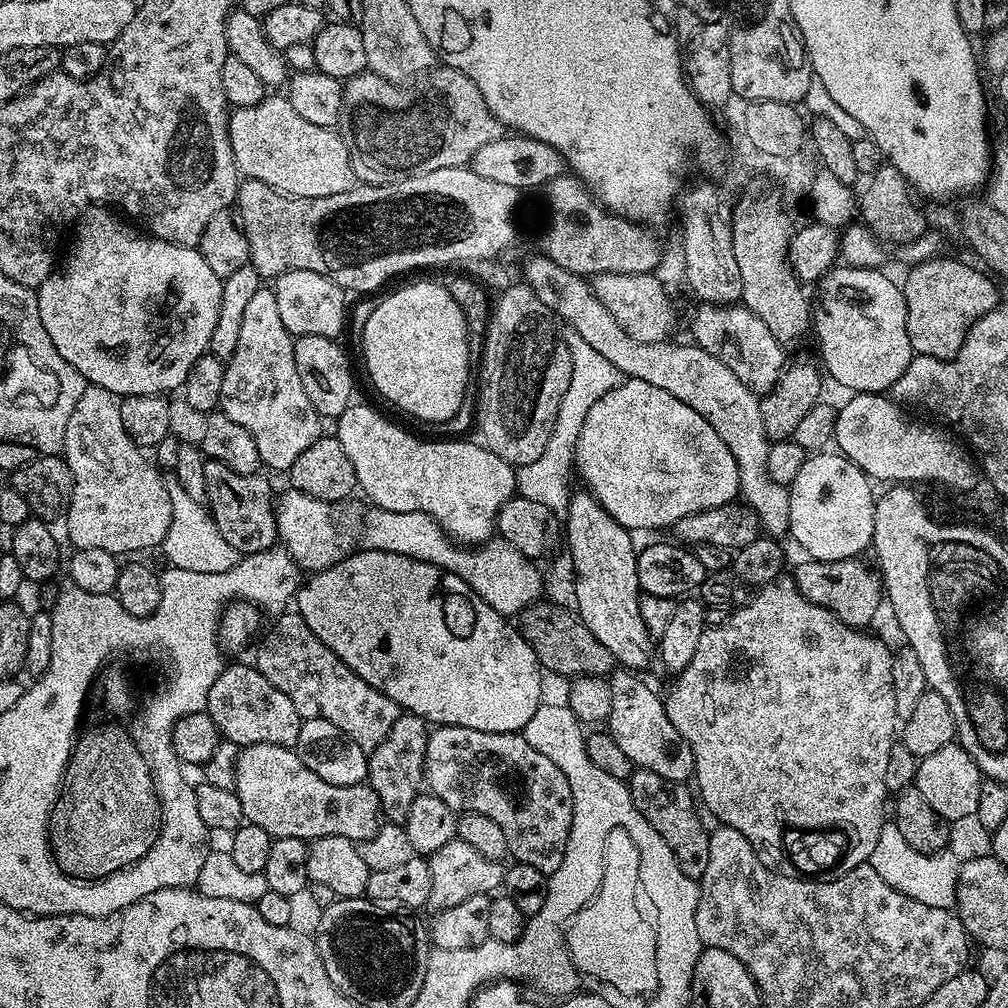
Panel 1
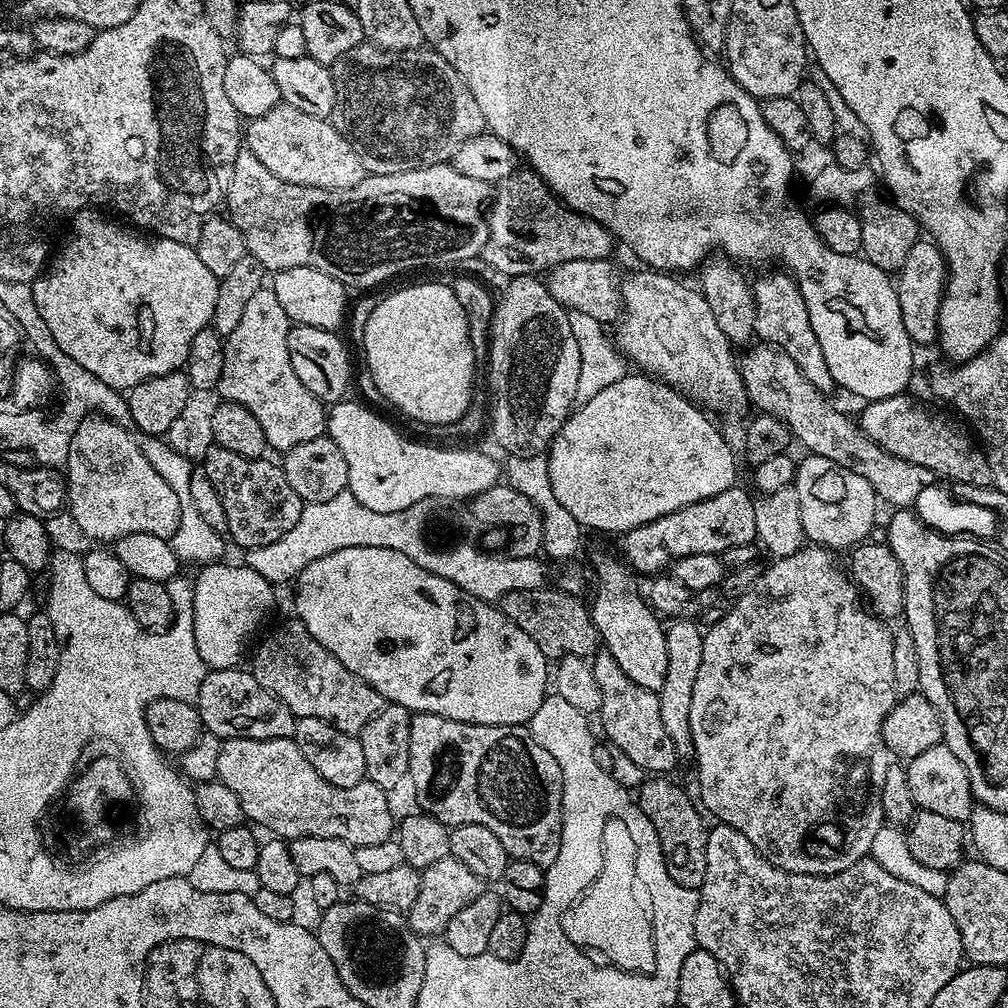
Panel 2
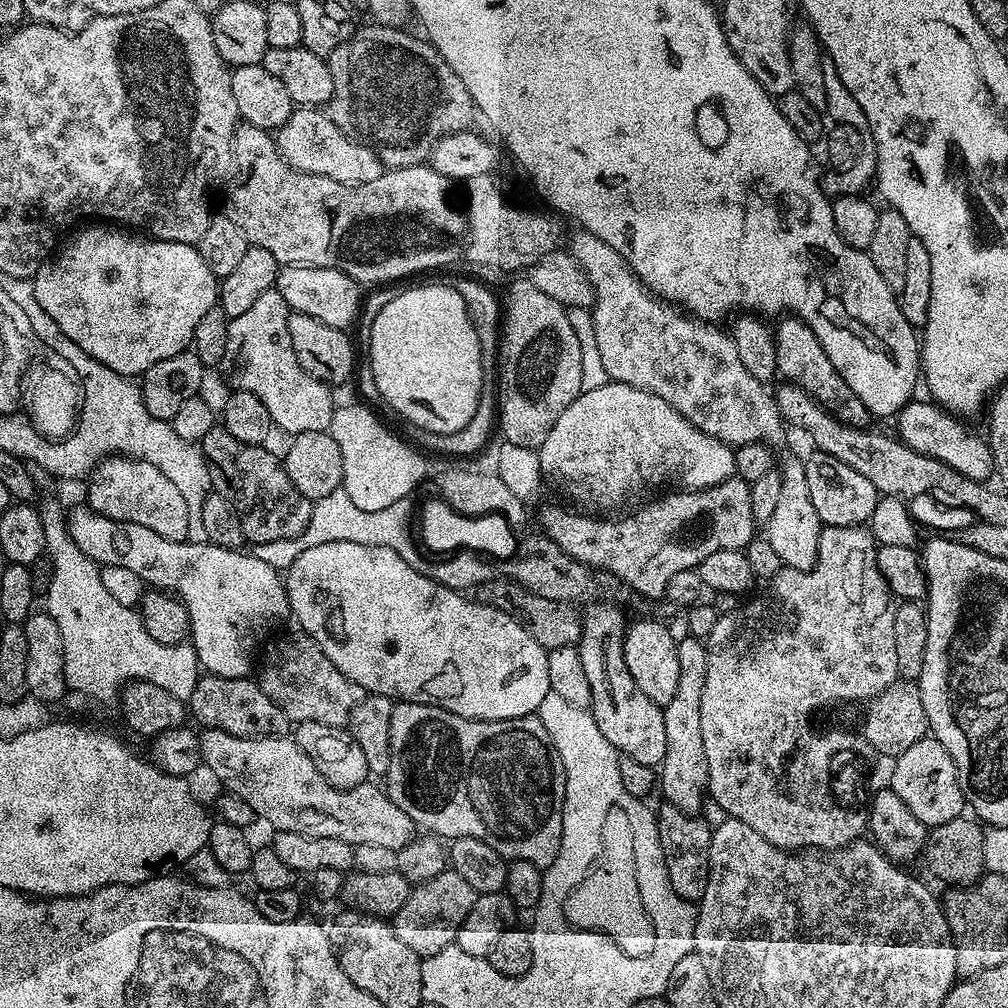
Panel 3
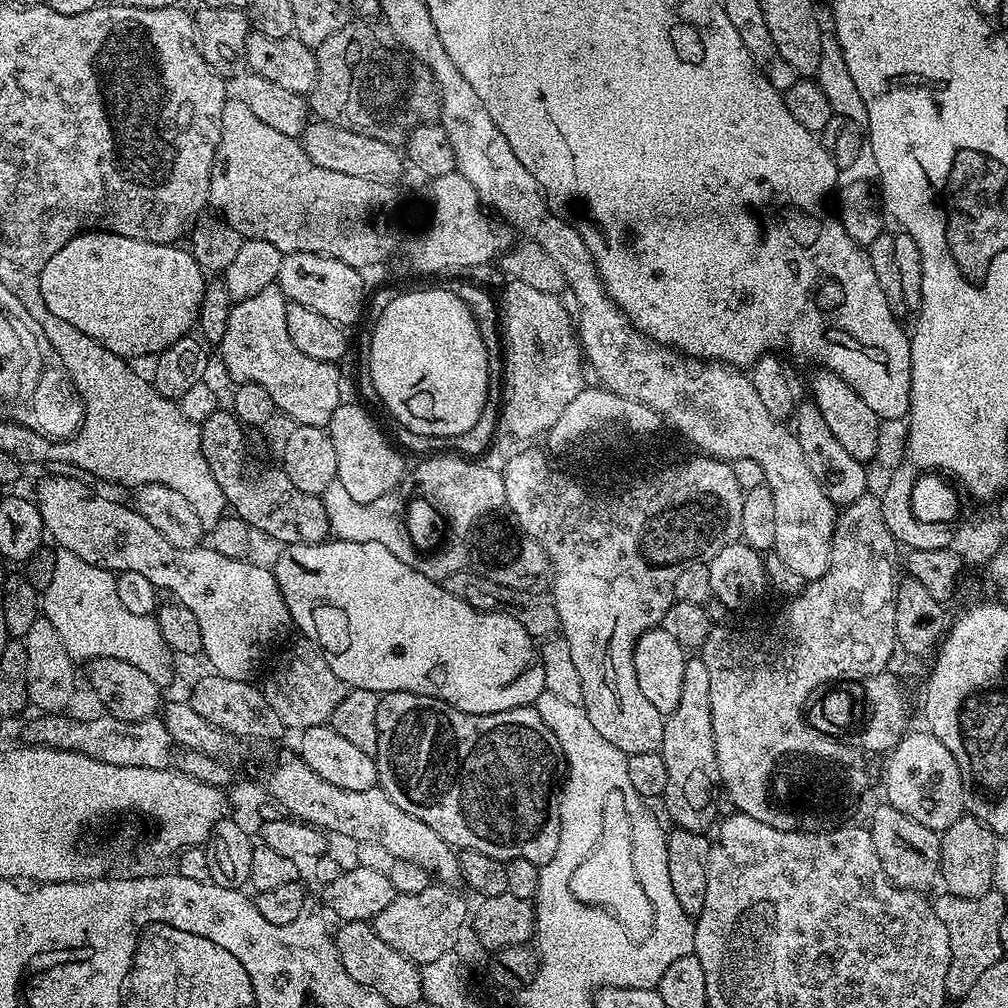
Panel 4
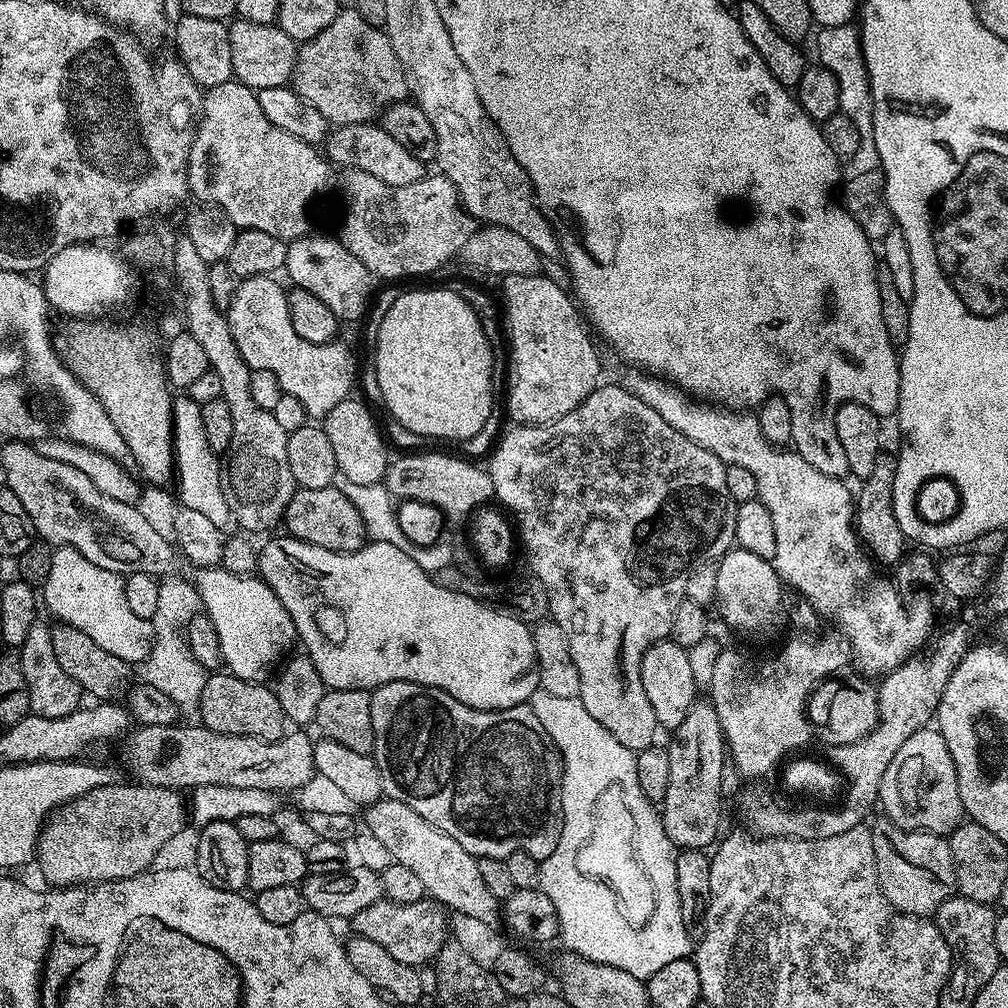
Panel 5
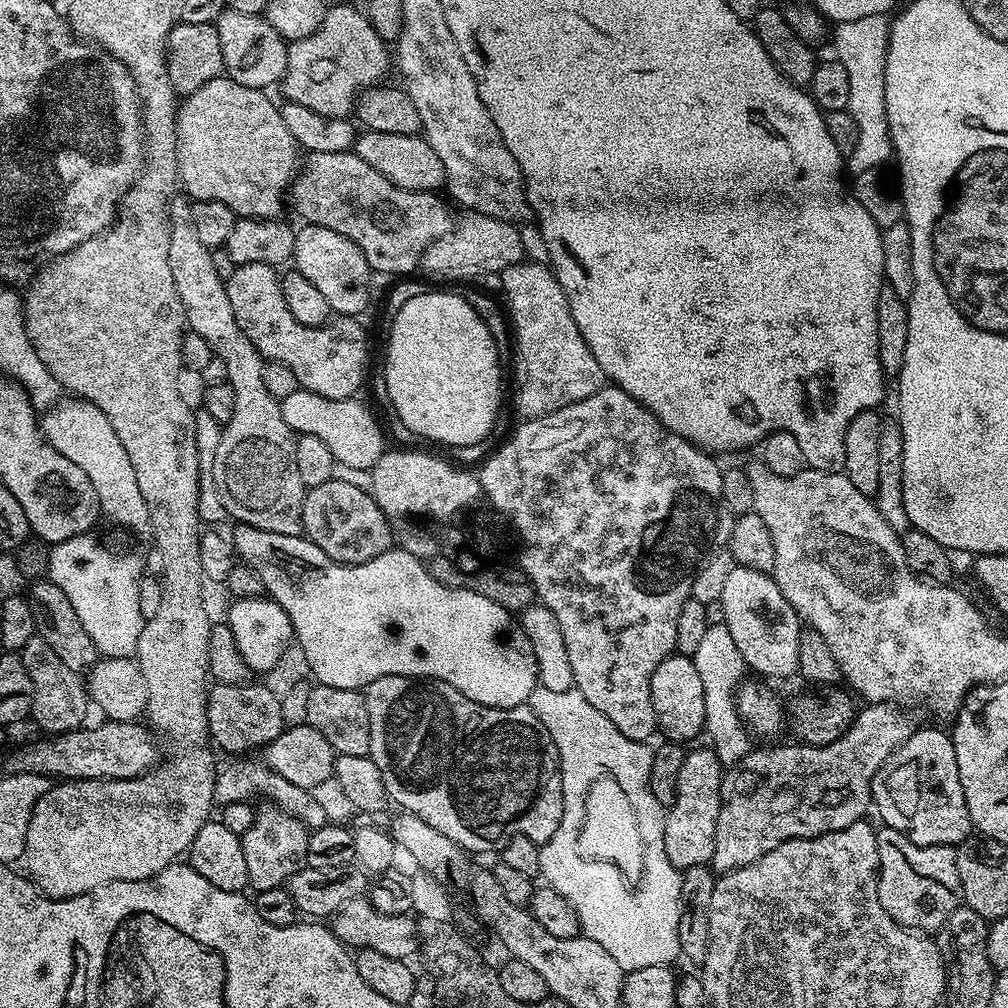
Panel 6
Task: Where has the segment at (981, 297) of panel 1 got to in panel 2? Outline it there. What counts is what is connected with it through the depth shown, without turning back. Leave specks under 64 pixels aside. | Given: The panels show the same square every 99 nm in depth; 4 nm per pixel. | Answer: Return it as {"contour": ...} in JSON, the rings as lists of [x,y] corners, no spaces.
{"contour":[[[921,238],[910,246],[910,254],[906,254],[906,262],[901,266],[894,283],[898,294],[898,306],[902,310],[902,326],[906,326],[906,334],[913,345],[935,345],[940,331],[940,304],[944,297],[944,288],[948,279],[948,265],[944,263],[944,255],[931,239]]]}

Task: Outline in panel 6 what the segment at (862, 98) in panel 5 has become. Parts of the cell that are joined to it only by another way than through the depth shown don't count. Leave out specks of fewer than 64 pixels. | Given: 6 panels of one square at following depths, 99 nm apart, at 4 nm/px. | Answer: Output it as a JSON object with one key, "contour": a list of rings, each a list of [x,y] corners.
{"contour":[[[883,15],[854,18],[854,22],[842,22],[834,28],[834,58],[845,68],[850,81],[850,102],[846,110],[858,126],[858,146],[854,146],[854,154],[846,158],[847,171],[852,174],[875,168],[883,169],[884,163],[891,161],[894,156],[890,126],[886,122],[886,54],[889,27],[889,17]]]}

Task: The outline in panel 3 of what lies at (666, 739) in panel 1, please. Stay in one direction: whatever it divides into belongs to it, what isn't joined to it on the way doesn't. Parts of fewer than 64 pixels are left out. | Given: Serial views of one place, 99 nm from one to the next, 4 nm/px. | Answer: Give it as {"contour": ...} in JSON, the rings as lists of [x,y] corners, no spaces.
{"contour":[[[605,603],[593,604],[583,613],[578,647],[586,678],[590,681],[590,711],[594,722],[598,722],[598,730],[602,730],[602,738],[606,738],[620,756],[629,756],[634,758],[634,762],[642,762],[655,769],[666,758],[664,710],[638,690],[638,682],[634,682],[634,678],[630,678],[630,670],[626,670],[626,619],[623,615],[625,613],[619,607]]]}

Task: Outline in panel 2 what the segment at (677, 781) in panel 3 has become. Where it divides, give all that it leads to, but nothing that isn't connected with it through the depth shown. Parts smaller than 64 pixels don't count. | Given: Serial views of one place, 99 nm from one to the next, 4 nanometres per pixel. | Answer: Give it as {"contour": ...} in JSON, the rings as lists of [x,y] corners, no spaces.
{"contour":[[[676,618],[666,628],[666,682],[662,682],[658,693],[658,710],[662,714],[662,726],[666,726],[666,734],[670,734],[670,742],[674,742],[680,758],[693,755],[690,702],[694,695],[694,681],[698,679],[698,666],[702,666],[704,633],[705,629],[695,619]]]}

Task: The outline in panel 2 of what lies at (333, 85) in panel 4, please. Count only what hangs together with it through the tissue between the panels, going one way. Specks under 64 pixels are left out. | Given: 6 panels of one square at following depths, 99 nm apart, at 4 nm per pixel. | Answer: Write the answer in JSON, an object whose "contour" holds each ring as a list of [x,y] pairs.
{"contour":[[[365,42],[354,46],[354,50],[350,50],[350,54],[346,54],[339,62],[331,65],[331,69],[334,90],[336,91],[336,105],[332,111],[330,122],[346,138],[346,142],[350,142],[350,146],[354,146],[365,173],[373,176],[402,174],[406,170],[418,170],[435,164],[447,164],[458,150],[458,146],[462,146],[462,142],[479,136],[481,132],[485,131],[484,115],[481,108],[478,107],[478,101],[474,98],[474,94],[470,94],[470,86],[466,86],[466,82],[460,77],[458,70],[454,70],[454,66],[450,66],[450,62],[446,62],[446,58],[442,58],[438,52],[432,51],[427,46],[413,48],[411,52],[401,54],[387,52],[386,49],[379,48],[377,44]]]}

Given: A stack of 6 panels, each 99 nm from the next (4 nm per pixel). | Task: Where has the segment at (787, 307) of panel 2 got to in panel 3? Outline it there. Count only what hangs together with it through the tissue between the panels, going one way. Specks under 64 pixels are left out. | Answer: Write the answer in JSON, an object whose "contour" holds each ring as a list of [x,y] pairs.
{"contour":[[[791,314],[785,315],[780,322],[781,324],[775,325],[774,328],[777,373],[781,377],[784,375],[783,379],[787,383],[796,384],[806,394],[810,394],[810,398],[818,401],[831,416],[838,418],[843,424],[868,428],[868,408],[862,402],[862,398],[858,398],[858,394],[854,394],[854,390],[846,386],[846,378],[842,378],[838,370],[834,370],[834,362],[830,362],[826,350],[822,350],[822,342],[818,342],[814,330],[810,330],[806,322]]]}

